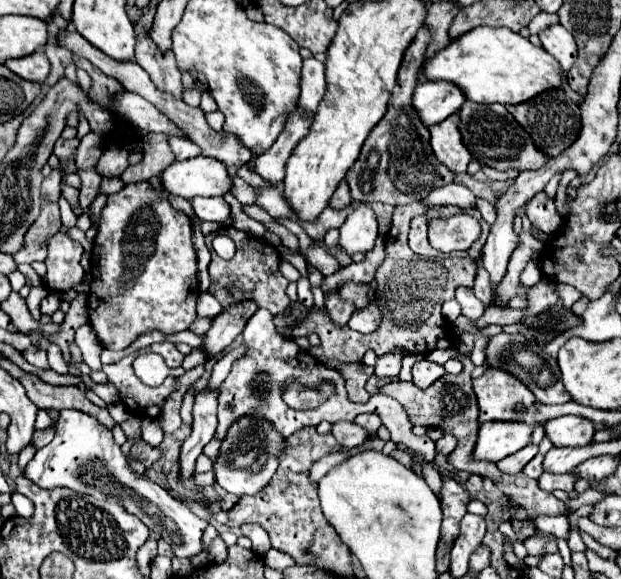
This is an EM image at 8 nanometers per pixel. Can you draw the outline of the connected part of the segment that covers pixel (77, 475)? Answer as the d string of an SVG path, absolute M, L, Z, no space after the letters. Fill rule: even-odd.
M64 409L60 413L54 439L36 451L34 459L24 469L24 477L42 489L68 487L100 501L118 501L128 513L134 513L146 527L170 543L176 557L190 557L202 549L200 539L208 523L146 475L136 473L120 445L114 441L112 431L82 411Z

